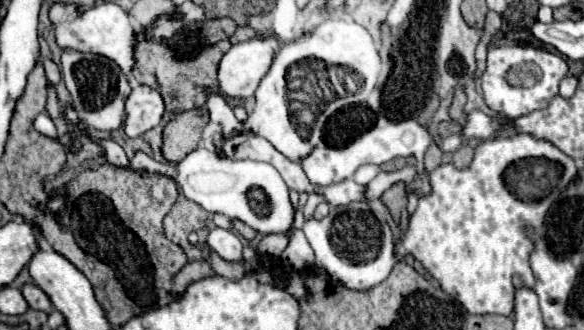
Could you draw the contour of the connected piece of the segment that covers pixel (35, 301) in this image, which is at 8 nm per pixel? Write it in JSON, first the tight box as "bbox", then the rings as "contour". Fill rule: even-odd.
{"bbox":[21,284,51,312],"contour":[[[23,284],[23,286],[21,286],[21,294],[23,294],[23,298],[27,300],[29,308],[33,308],[33,310],[43,310],[43,312],[47,312],[47,310],[51,308],[51,302],[49,302],[47,294],[45,294],[39,286],[35,286],[35,284]]]}

